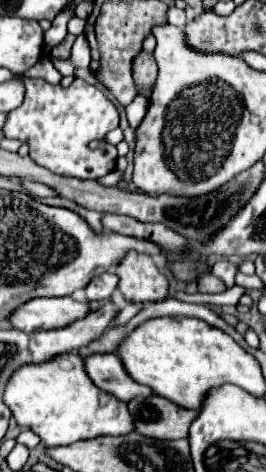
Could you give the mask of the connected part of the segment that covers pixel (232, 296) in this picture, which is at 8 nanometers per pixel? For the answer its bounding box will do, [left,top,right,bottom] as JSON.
[170,286,245,306]

